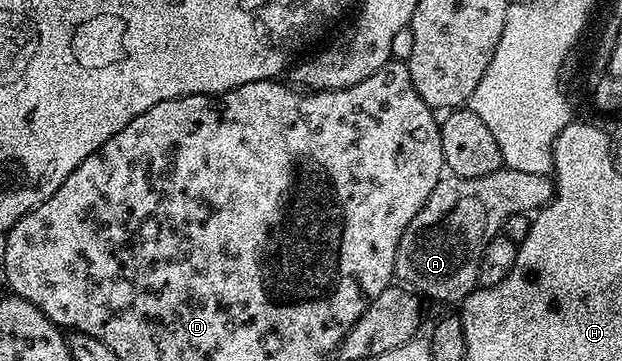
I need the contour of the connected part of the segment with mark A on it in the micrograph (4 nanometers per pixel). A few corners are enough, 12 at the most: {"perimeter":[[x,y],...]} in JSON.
{"perimeter":[[547,174],[445,176],[406,224],[399,285],[477,289],[482,248],[554,193]]}

